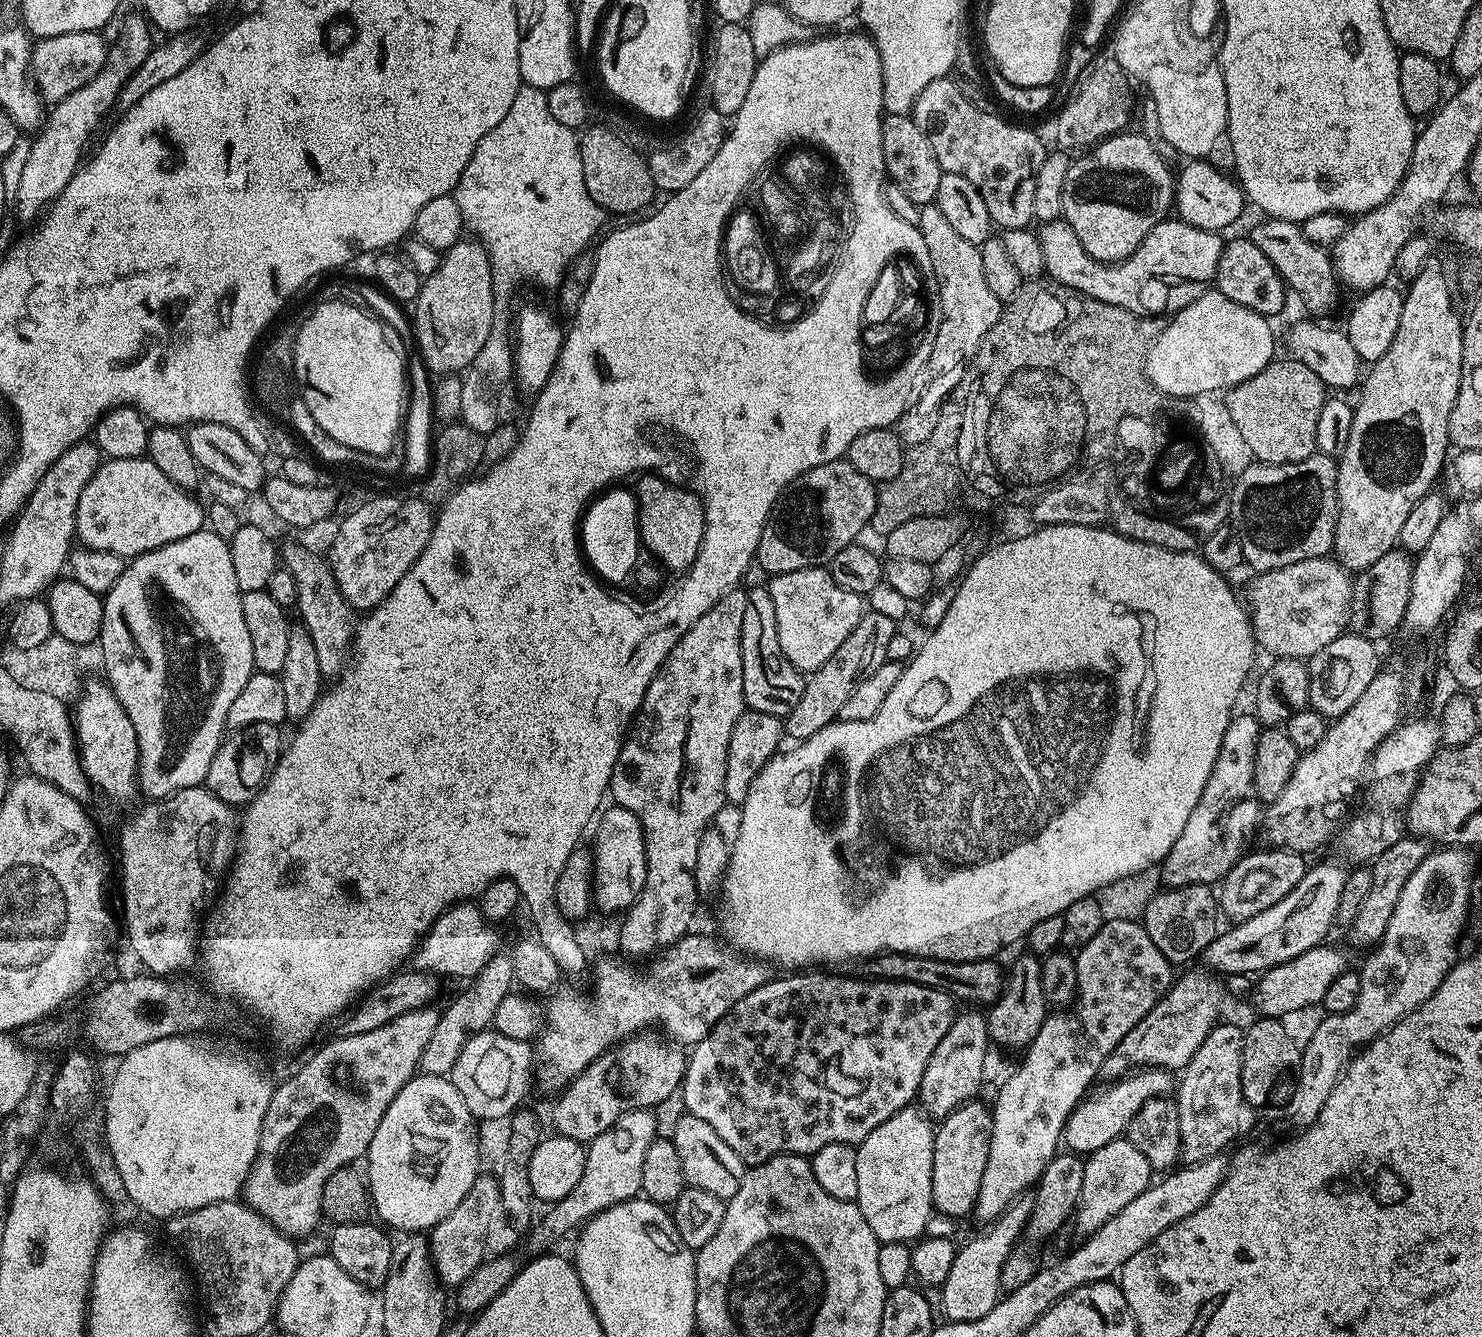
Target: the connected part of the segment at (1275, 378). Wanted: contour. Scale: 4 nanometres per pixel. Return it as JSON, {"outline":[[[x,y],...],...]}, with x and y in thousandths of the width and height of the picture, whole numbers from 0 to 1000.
{"outline":[[[871,268],[859,269],[846,283],[828,294],[830,313],[837,322],[837,329],[851,347],[879,346],[889,340],[889,310],[895,298],[892,283],[879,271]]]}

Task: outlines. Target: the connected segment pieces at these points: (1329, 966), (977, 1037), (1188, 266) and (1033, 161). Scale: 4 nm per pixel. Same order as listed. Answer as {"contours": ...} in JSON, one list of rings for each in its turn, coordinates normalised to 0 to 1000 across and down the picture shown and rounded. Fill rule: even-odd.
{"contours":[[[[895,705],[891,706],[881,714],[852,728],[850,731],[850,737],[848,739],[847,756],[856,761],[869,761],[871,757],[877,757],[885,751],[893,752],[895,737],[897,737],[900,731],[903,731],[911,724],[909,717],[903,710],[896,708]]],[[[663,756],[650,757],[644,761],[638,770],[636,779],[630,785],[625,800],[622,803],[620,819],[623,820],[623,828],[629,836],[636,836],[642,832],[646,826],[658,820],[664,808],[664,789],[668,785],[667,764]]],[[[786,163],[779,169],[779,172],[776,172],[776,175],[773,175],[771,181],[760,194],[746,196],[733,190],[730,181],[727,181],[727,175],[725,175],[720,165],[708,165],[702,171],[704,171],[701,171],[700,176],[706,190],[704,202],[708,207],[710,206],[724,219],[735,221],[741,226],[749,226],[749,229],[757,229],[757,232],[762,232],[765,236],[773,238],[783,236],[785,233],[793,235],[803,229],[803,226],[808,224],[812,218],[816,218],[816,213],[820,210],[822,196],[827,182],[823,174],[806,171],[796,163]]],[[[638,58],[628,61],[628,64],[625,64],[625,67],[622,67],[622,70],[618,75],[618,78],[616,79],[614,86],[615,89],[619,91],[619,94],[625,100],[625,103],[630,112],[630,117],[633,118],[634,126],[636,126],[637,129],[649,130],[650,133],[655,133],[655,136],[657,136],[660,145],[663,145],[663,151],[665,151],[665,157],[668,157],[668,163],[673,171],[679,172],[681,171],[693,171],[698,165],[698,139],[699,138],[699,134],[700,133],[700,127],[703,127],[703,121],[706,116],[706,110],[704,111],[704,106],[702,105],[695,96],[688,96],[686,93],[679,93],[676,88],[671,87],[669,84],[664,83],[667,82],[665,82],[662,79],[656,78],[649,72],[649,69],[642,58]]]]}

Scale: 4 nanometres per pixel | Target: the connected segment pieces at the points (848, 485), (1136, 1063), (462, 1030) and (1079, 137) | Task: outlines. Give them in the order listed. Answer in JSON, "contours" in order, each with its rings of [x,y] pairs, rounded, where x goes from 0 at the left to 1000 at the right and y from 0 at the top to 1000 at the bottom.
{"contours":[[[[572,343],[561,344],[557,347],[549,349],[529,366],[521,379],[517,393],[514,396],[514,402],[510,409],[509,421],[518,429],[533,429],[536,426],[544,426],[558,423],[572,407],[576,406],[582,395],[586,394],[590,378],[591,378],[592,363],[586,359]]],[[[802,723],[800,730],[794,729],[787,743],[780,750],[754,779],[754,782],[745,793],[744,804],[748,806],[755,806],[762,800],[771,799],[785,799],[796,800],[806,791],[806,785],[814,779],[814,773],[820,769],[825,757],[823,748],[823,736],[820,729],[814,723],[810,725]]],[[[336,714],[321,730],[315,734],[316,740],[310,742],[305,748],[305,752],[298,756],[296,761],[296,767],[293,767],[293,772],[290,773],[290,778],[285,782],[285,788],[282,799],[287,805],[302,805],[304,803],[306,794],[309,793],[309,788],[312,787],[312,782],[318,775],[331,770],[334,755],[346,741],[345,719],[342,714]]],[[[750,40],[742,42],[738,41],[737,46],[731,50],[730,55],[726,59],[725,65],[723,67],[723,73],[718,78],[718,82],[713,87],[713,105],[716,111],[724,112],[729,110],[729,112],[739,109],[744,105],[759,98],[761,89],[764,87],[764,66],[762,58],[757,52],[757,49]]]]}

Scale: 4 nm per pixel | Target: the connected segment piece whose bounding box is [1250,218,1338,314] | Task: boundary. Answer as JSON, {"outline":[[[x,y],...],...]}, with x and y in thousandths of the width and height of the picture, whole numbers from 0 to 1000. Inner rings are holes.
{"outline":[[[850,163],[843,174],[843,179],[854,193],[862,202],[862,205],[866,207],[867,213],[872,215],[880,224],[880,230],[883,233],[889,235],[900,230],[901,226],[901,212],[903,207],[899,198],[897,186],[889,184],[881,178],[879,170],[873,165],[864,165],[862,163]]]}

